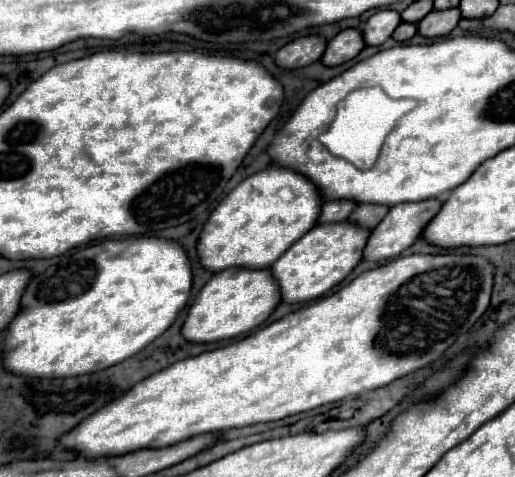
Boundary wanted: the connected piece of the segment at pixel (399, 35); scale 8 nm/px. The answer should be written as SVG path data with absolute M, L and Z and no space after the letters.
M402 22L402 24L396 28L396 32L394 32L392 36L394 36L398 42L404 42L404 40L412 38L416 32L418 32L416 24L408 24L408 22Z

